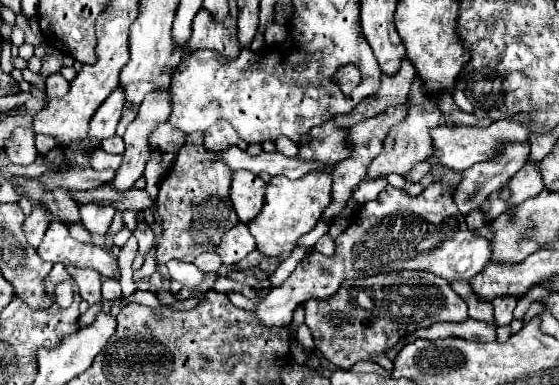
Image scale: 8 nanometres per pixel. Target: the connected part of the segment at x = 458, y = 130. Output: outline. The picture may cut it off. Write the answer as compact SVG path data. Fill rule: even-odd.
M511 118L497 120L487 128L467 128L467 126L445 126L445 124L441 124L429 132L431 140L433 140L433 154L427 158L427 162L429 164L439 162L445 168L453 168L453 170L463 172L477 162L491 160L493 152L505 142L527 142L529 132L531 132L531 128L525 128ZM435 154L439 154L439 156L435 158Z

